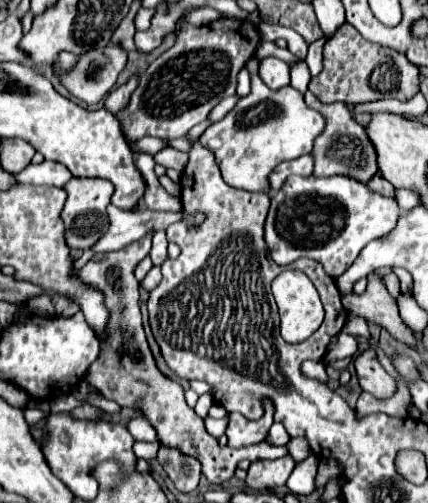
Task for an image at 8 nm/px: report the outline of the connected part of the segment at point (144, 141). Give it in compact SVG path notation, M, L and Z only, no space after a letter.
M140 138L140 142L128 142L128 146L134 150L134 154L146 152L150 156L154 156L156 152L160 152L166 144L160 138Z

